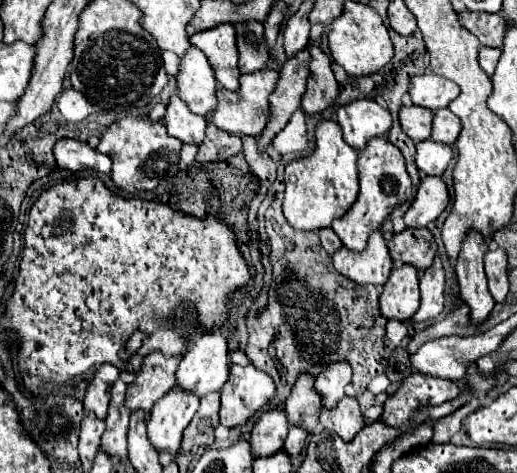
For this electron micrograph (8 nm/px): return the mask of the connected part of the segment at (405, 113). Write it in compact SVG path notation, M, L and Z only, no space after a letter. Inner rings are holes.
M412 104L412 106L402 106L398 116L400 116L402 130L404 130L414 142L422 142L422 140L430 138L432 120L434 120L432 110Z

